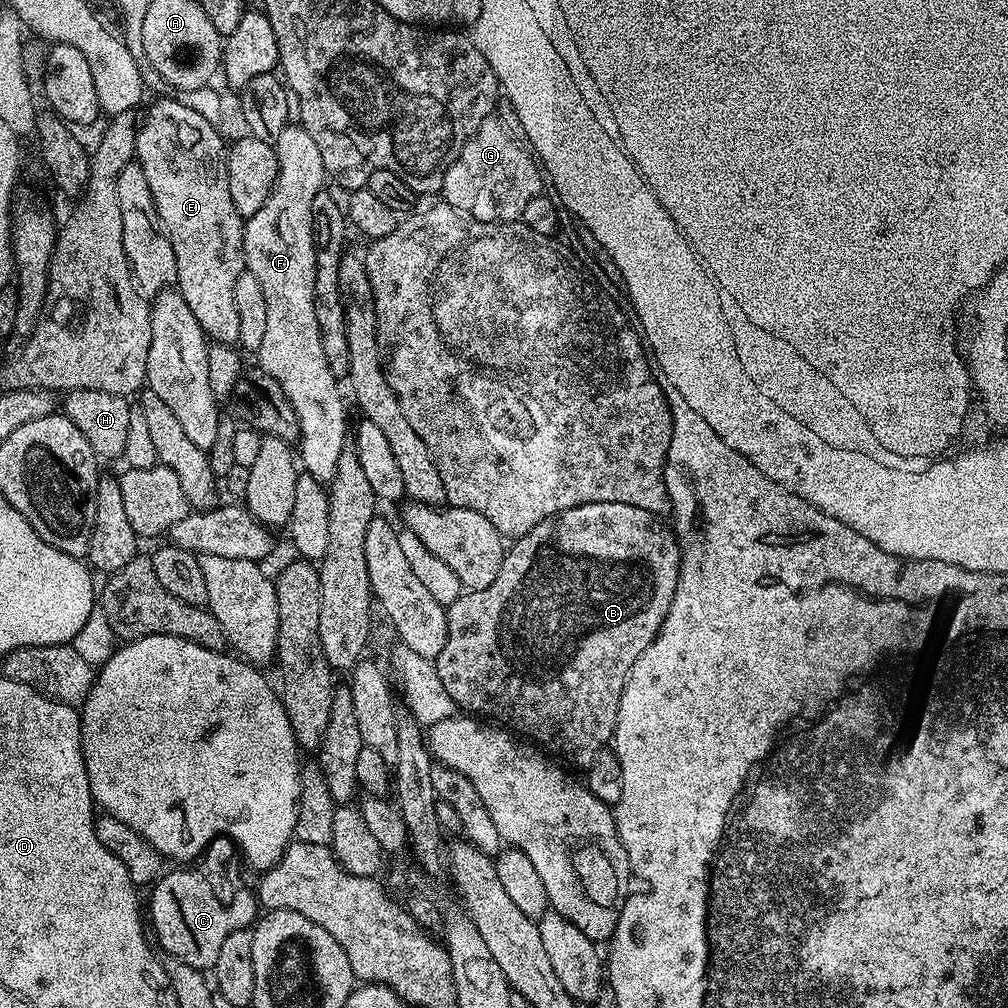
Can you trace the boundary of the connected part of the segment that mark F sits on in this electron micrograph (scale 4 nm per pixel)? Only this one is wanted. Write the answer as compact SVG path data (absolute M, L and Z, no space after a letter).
M289 123L282 134L278 134L274 147L278 158L278 178L274 182L270 198L262 202L262 210L258 210L258 214L244 220L244 263L247 271L258 278L262 285L262 294L266 294L266 334L262 337L258 366L263 372L270 374L270 378L274 378L278 386L282 386L282 394L290 398L290 406L294 406L294 414L298 414L298 456L302 461L303 471L309 472L315 480L331 482L335 478L335 470L338 469L338 458L346 449L344 434L348 414L344 410L344 400L340 397L341 381L326 363L322 338L318 334L318 318L314 318L316 244L312 240L312 207L314 194L325 187L326 173L318 145L299 123Z

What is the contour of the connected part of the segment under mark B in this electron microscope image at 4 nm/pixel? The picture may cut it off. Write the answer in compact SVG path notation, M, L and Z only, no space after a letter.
M590 502L567 508L559 516L538 522L534 530L519 537L513 543L516 545L513 548L511 545L505 551L502 570L498 570L498 578L494 578L486 590L461 591L460 597L453 604L447 605L446 646L442 646L442 654L436 656L434 663L438 678L442 678L442 686L446 686L446 694L450 694L457 709L499 722L539 746L545 753L561 761L569 760L580 770L589 768L594 758L598 758L598 754L605 751L615 737L618 706L622 702L622 690L630 670L660 633L662 622L670 610L670 602L674 602L674 590L680 577L680 543L676 540L675 531L660 520L663 519L657 513L642 510L638 506L626 506L626 502Z

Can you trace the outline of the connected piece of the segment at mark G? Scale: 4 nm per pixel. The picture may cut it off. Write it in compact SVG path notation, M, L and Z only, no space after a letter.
M498 118L486 119L478 126L466 146L462 146L456 161L446 170L443 203L475 220L516 222L523 217L528 203L541 195L542 168L533 153L508 132L511 131Z

